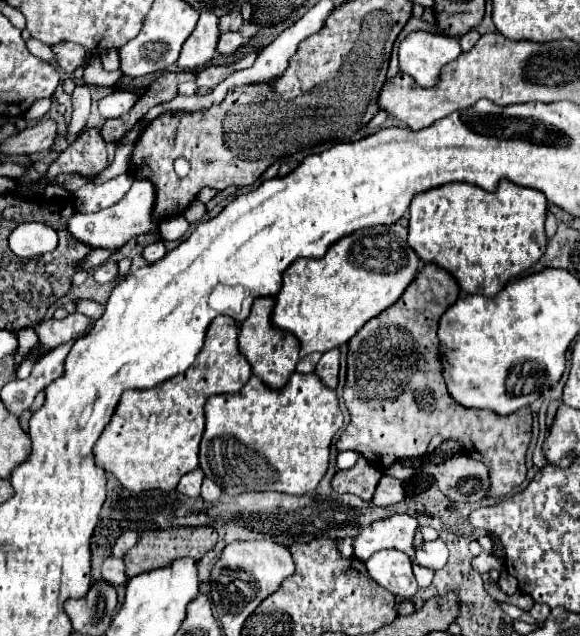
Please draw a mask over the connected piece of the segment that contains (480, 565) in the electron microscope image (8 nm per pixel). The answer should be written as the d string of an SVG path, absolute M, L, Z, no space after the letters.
M482 551L478 557L472 559L472 569L478 571L478 573L486 573L486 571L490 571L490 569L502 571L502 569L504 569L504 561L498 559L498 557L494 557L494 555L488 555L488 553Z

